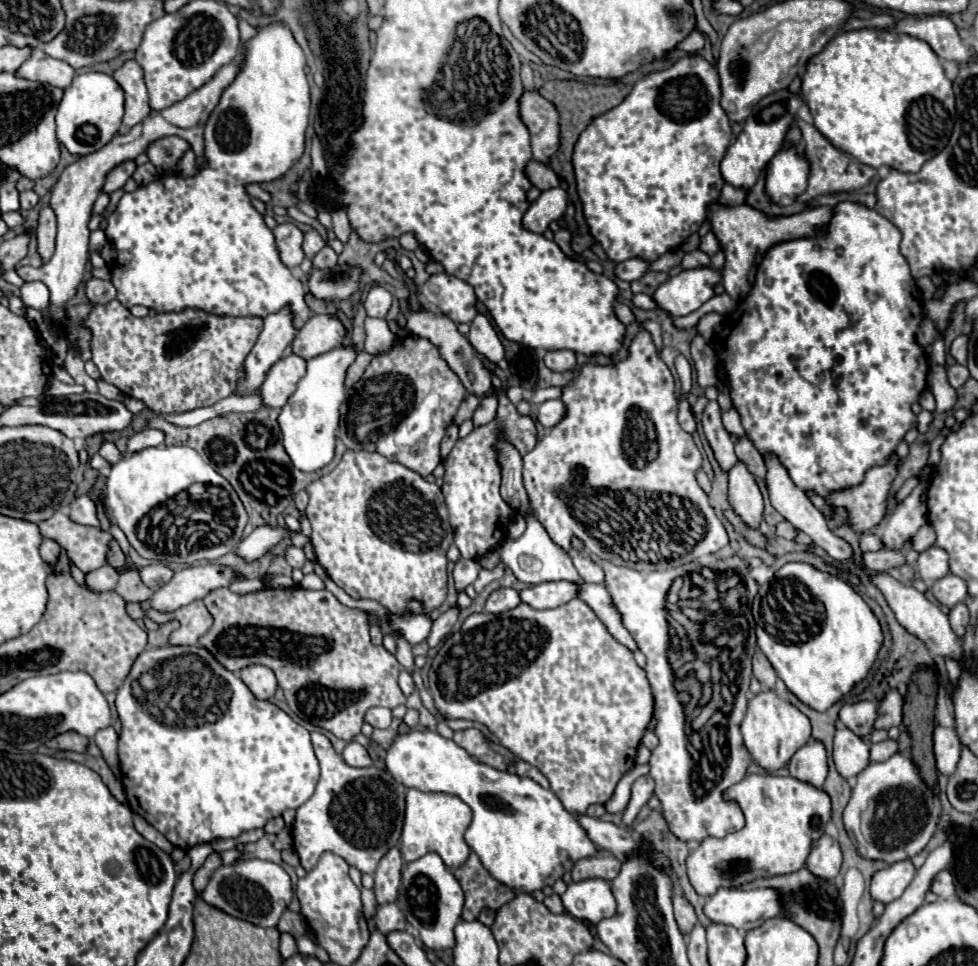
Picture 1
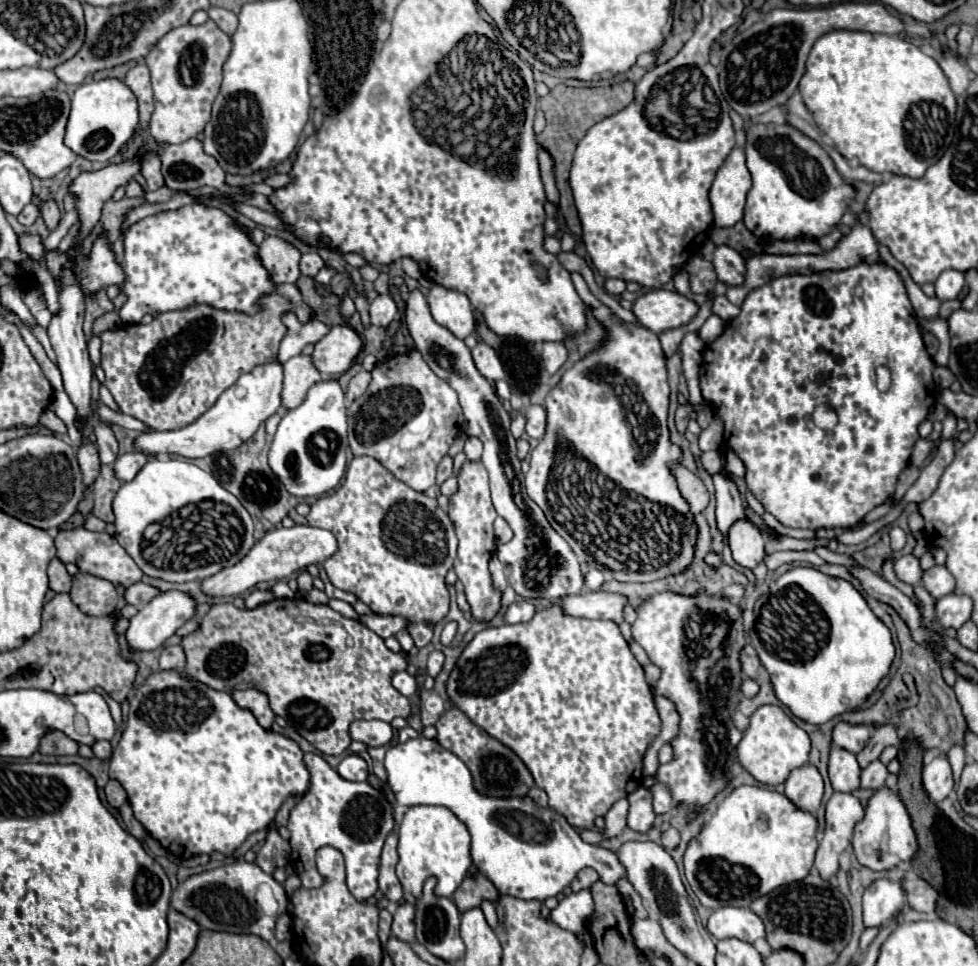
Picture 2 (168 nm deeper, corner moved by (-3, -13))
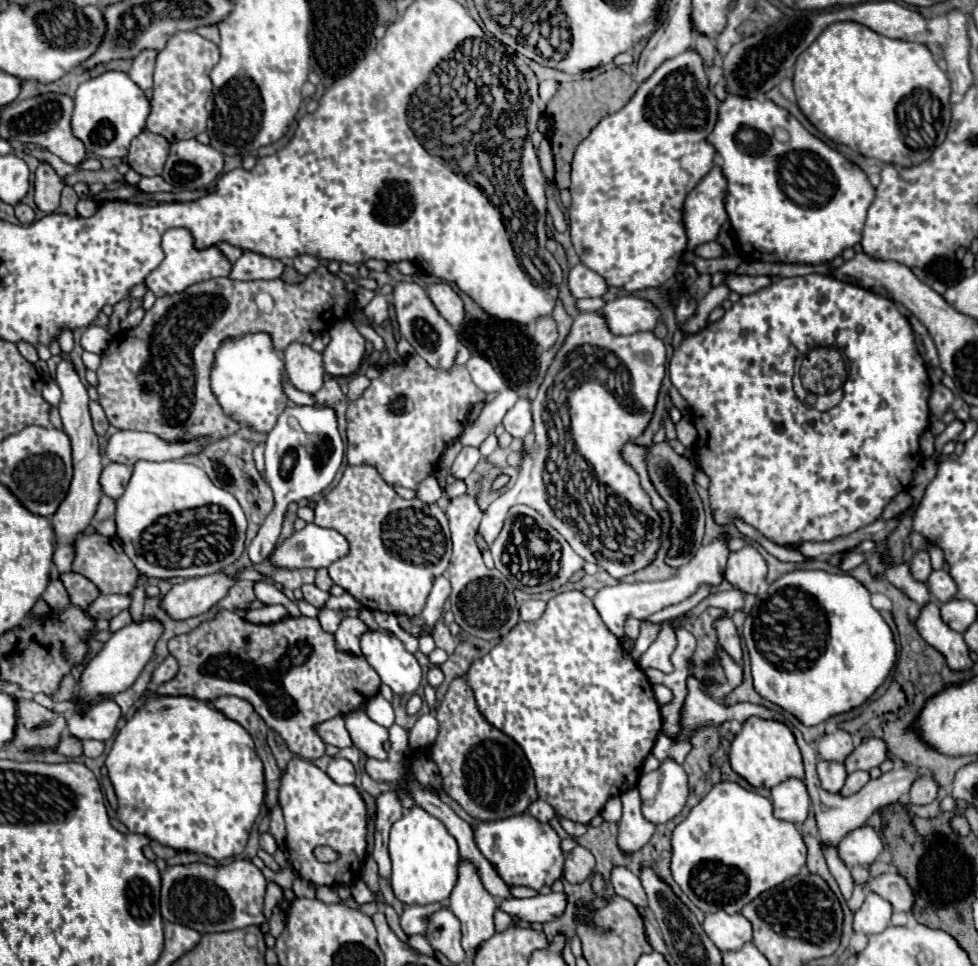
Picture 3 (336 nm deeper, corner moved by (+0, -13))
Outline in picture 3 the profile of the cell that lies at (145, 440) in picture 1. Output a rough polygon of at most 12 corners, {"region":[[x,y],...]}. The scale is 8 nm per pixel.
{"region":[[106,463],[100,485],[118,499],[132,475],[124,463]]}

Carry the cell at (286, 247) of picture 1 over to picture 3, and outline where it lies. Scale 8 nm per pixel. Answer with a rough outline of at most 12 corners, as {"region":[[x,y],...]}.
{"region":[[244,251],[234,263],[230,279],[278,279],[280,259]]}

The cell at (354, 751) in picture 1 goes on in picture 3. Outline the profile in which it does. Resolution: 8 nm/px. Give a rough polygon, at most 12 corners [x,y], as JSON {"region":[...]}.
{"region":[[334,757],[326,769],[336,783],[354,783],[356,769]]}

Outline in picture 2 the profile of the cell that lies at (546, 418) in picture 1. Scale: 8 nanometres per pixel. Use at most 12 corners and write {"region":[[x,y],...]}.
{"region":[[541,405],[525,407],[525,433],[543,437],[547,417]]}

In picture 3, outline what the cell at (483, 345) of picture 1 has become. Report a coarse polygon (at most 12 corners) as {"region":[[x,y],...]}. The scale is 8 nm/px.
{"region":[[472,355],[466,369],[486,393],[500,391],[504,379],[488,359]]}

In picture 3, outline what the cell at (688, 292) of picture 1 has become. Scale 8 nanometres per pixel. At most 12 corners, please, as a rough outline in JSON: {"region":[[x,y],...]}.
{"region":[[634,295],[602,309],[616,335],[654,331],[658,307]]}

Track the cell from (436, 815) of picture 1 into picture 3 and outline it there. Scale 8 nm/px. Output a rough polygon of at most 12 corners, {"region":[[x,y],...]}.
{"region":[[414,805],[390,829],[392,889],[406,905],[446,899],[460,851]]}

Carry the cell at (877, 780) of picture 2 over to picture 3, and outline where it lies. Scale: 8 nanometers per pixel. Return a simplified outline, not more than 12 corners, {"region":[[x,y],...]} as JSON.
{"region":[[868,771],[850,773],[840,793],[854,795],[868,781]]}

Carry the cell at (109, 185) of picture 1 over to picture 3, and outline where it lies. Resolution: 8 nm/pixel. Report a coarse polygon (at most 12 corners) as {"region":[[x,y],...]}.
{"region":[[142,177],[138,189],[144,193],[172,191],[162,177]]}

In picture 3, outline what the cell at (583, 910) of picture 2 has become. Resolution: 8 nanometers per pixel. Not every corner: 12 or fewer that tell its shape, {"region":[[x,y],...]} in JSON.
{"region":[[566,893],[504,899],[500,909],[528,923],[562,917]]}

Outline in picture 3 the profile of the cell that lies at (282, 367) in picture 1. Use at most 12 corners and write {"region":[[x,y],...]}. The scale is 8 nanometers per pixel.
{"region":[[292,343],[284,351],[290,383],[314,395],[324,383],[322,355]]}

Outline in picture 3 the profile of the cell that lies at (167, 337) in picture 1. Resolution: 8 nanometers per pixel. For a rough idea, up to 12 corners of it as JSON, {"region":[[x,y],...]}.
{"region":[[196,283],[102,353],[110,425],[168,441],[240,429],[210,385],[224,341],[310,345],[354,299],[304,283]]}

